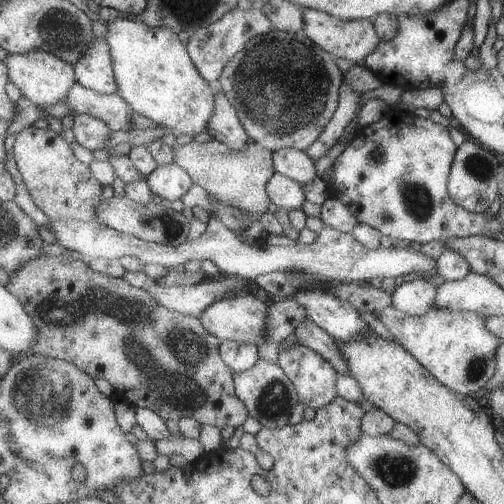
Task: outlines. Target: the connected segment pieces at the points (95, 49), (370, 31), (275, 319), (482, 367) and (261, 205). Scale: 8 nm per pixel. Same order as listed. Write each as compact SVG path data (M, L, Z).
M96 38L94 46L84 53L83 60L79 60L75 69L78 82L83 87L103 95L115 95L120 92L110 45L106 40Z
M304 8L303 10L306 21L304 35L310 37L311 41L329 52L335 59L349 60L353 65L360 65L377 51L382 42L371 19L345 21L315 8Z
M293 297L271 305L268 342L281 344L289 338L295 338L298 327L307 320L307 310Z
M396 307L373 313L408 352L411 352L447 388L471 396L486 388L498 371L497 351L502 340L495 336L487 321L474 312L457 312L434 307L425 315L406 315Z
M214 138L204 144L193 140L187 145L175 148L175 153L175 163L185 168L194 183L205 188L211 197L218 197L221 203L236 207L254 217L264 218L268 213L269 204L273 202L266 187L276 174L274 154L257 142L251 140L243 151L235 151Z

